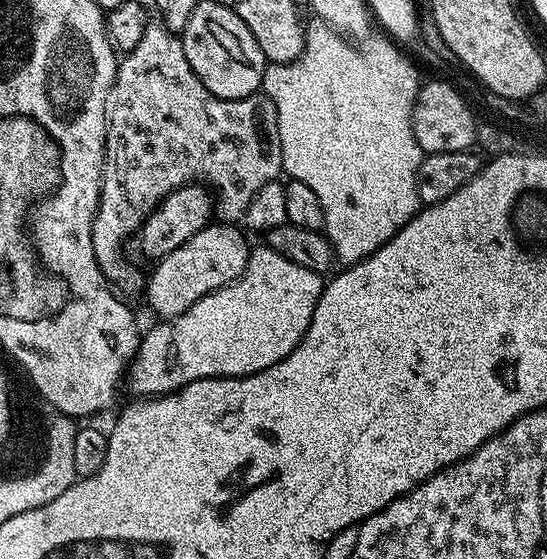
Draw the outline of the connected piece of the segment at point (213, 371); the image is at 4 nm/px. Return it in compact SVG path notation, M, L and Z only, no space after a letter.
M267 249L253 250L244 274L238 276L235 283L211 291L178 317L156 321L149 331L143 332L140 350L127 369L127 378L132 378L136 387L148 387L149 396L159 397L171 395L174 389L190 385L196 379L229 379L235 375L250 375L253 371L270 369L270 365L290 354L306 333L318 305L316 279L317 272L302 269L278 253Z

